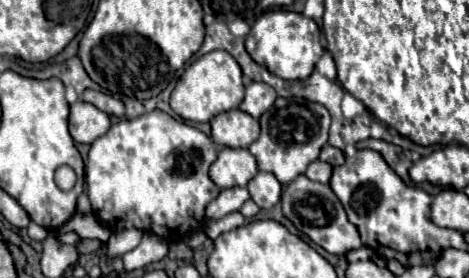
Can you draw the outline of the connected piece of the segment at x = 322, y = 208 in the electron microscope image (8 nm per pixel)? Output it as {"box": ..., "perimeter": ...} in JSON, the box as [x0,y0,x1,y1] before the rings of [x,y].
{"box":[282,174,362,254],"perimeter":[[[300,174],[282,192],[282,212],[300,232],[308,234],[318,246],[322,246],[330,254],[346,254],[354,248],[362,248],[356,226],[348,222],[344,206],[340,204],[340,200],[336,198],[328,184],[312,182],[304,174]]]}

